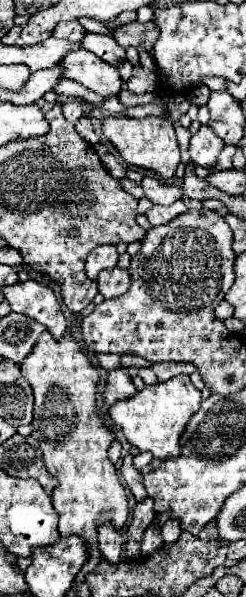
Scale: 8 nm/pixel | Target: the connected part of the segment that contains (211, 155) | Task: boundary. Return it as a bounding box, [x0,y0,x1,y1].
[190,126,224,168]

